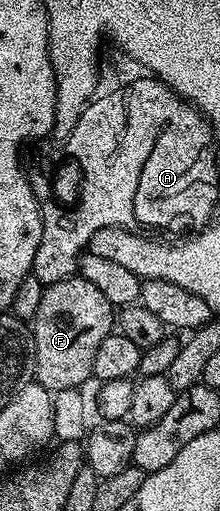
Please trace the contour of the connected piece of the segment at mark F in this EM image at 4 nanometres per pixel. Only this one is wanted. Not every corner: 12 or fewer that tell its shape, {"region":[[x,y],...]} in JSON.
{"region":[[74,275],[45,286],[36,384],[80,389],[115,306]]}

